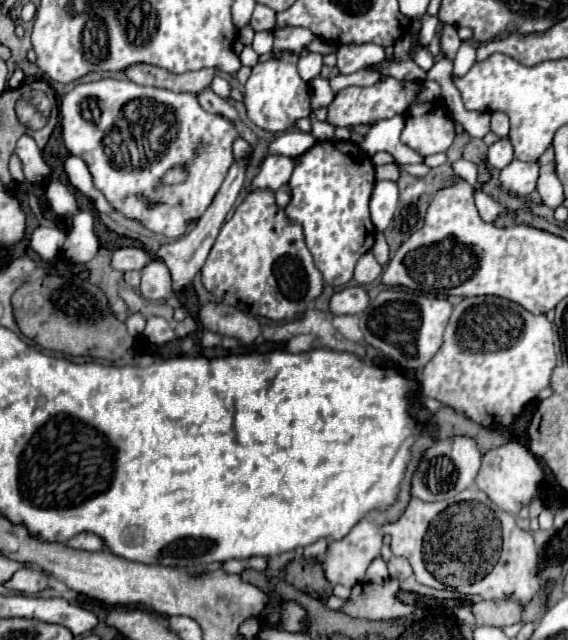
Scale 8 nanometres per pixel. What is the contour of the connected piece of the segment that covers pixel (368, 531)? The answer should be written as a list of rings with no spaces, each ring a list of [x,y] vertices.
[[[361,519],[343,539],[329,541],[329,547],[323,559],[323,571],[327,581],[331,585],[341,583],[345,587],[353,587],[355,583],[361,583],[369,563],[381,553],[381,547],[383,547],[383,533],[379,531],[379,527],[369,519]]]

